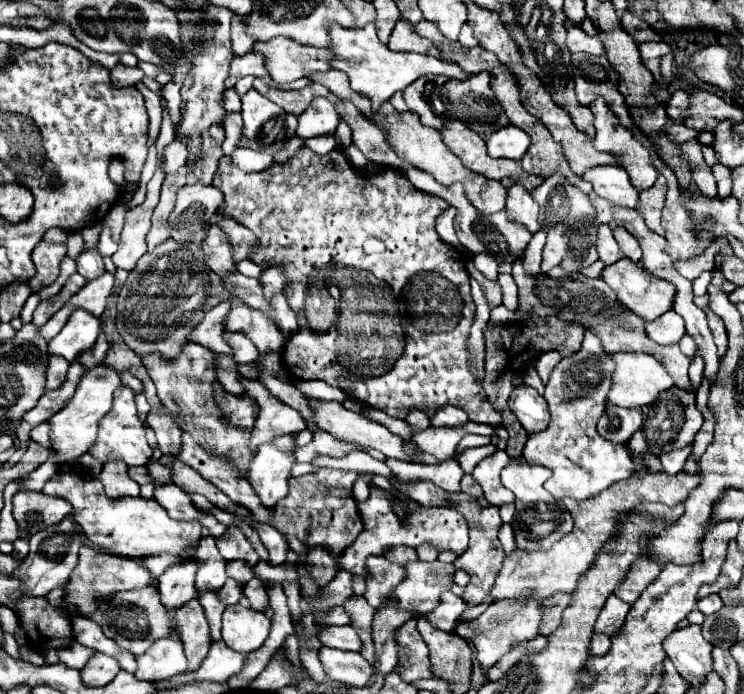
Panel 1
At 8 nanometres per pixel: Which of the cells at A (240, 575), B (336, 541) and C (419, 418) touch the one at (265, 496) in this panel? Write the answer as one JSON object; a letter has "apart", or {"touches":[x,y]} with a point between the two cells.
{"A":"apart","B":{"touches":[286,495]},"C":"apart"}

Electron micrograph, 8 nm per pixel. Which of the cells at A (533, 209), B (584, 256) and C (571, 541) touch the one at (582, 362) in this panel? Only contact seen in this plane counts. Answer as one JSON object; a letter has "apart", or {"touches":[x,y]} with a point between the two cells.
{"A":"apart","B":"apart","C":{"touches":[598,493]}}

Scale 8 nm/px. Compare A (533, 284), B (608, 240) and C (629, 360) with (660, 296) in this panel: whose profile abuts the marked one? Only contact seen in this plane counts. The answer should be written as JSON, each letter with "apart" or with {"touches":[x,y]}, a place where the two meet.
{"A":{"touches":[621,302]},"B":{"touches":[614,263]},"C":"apart"}

